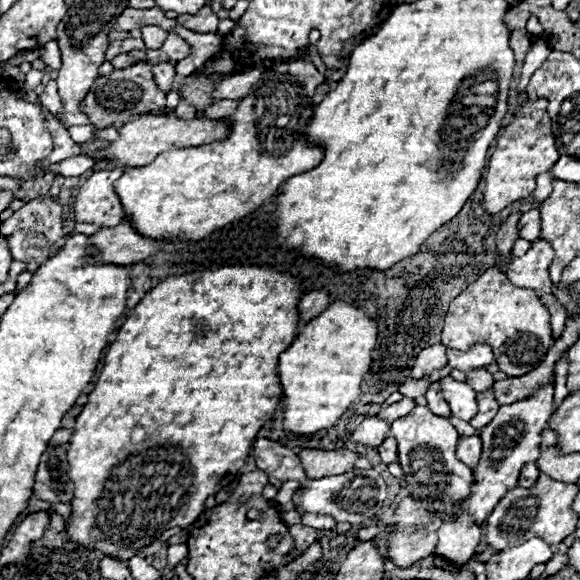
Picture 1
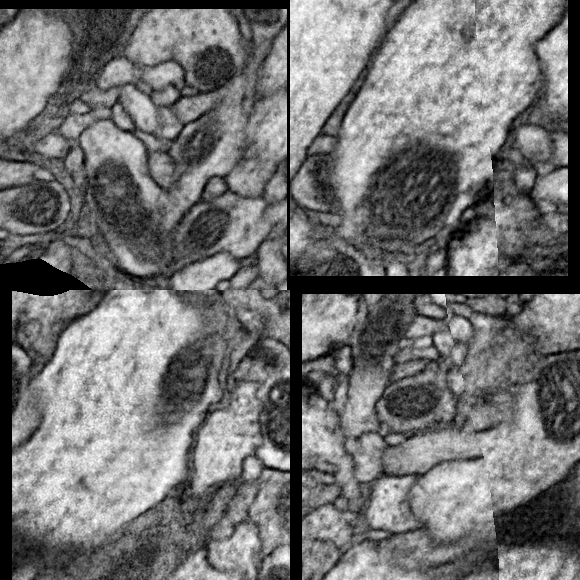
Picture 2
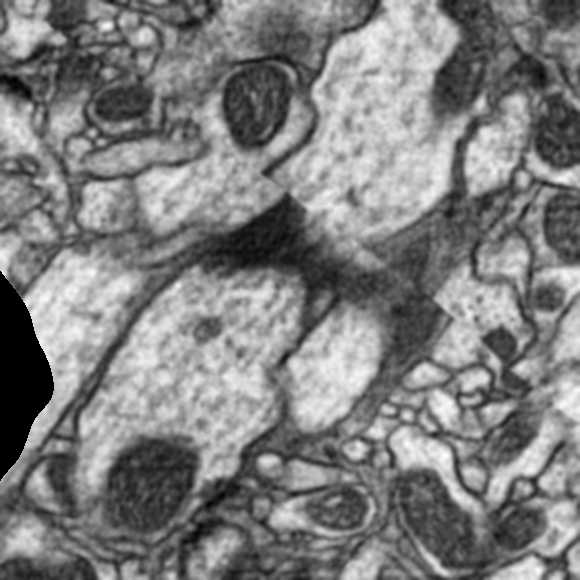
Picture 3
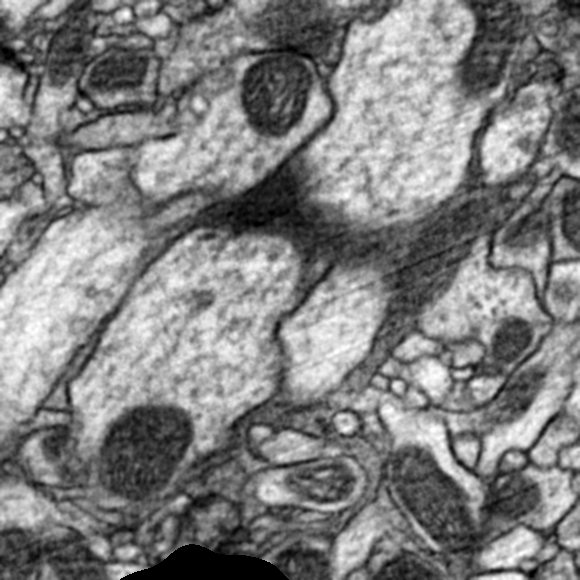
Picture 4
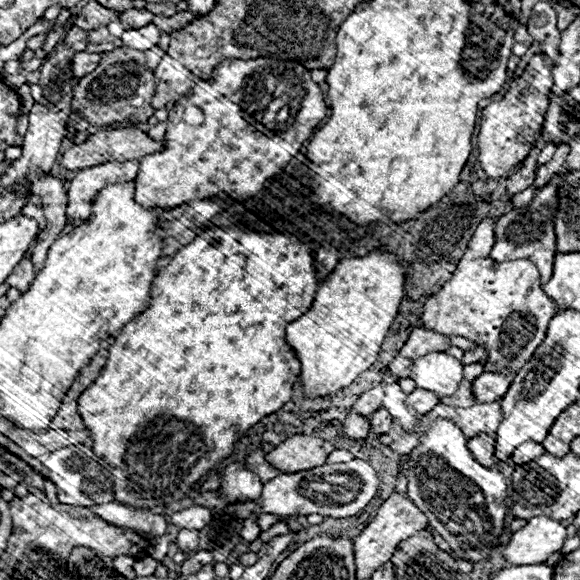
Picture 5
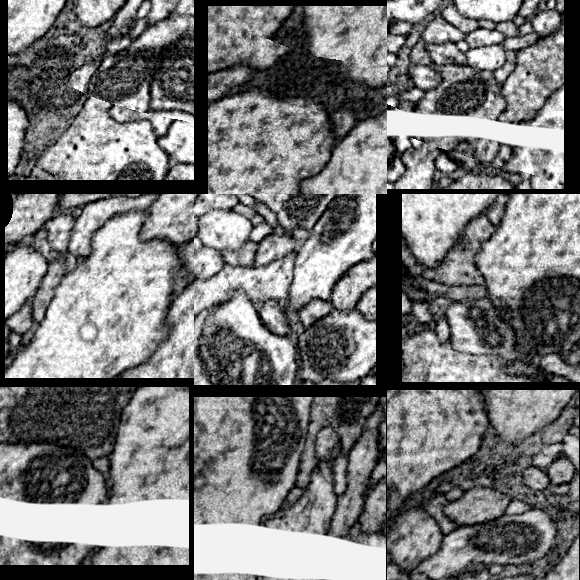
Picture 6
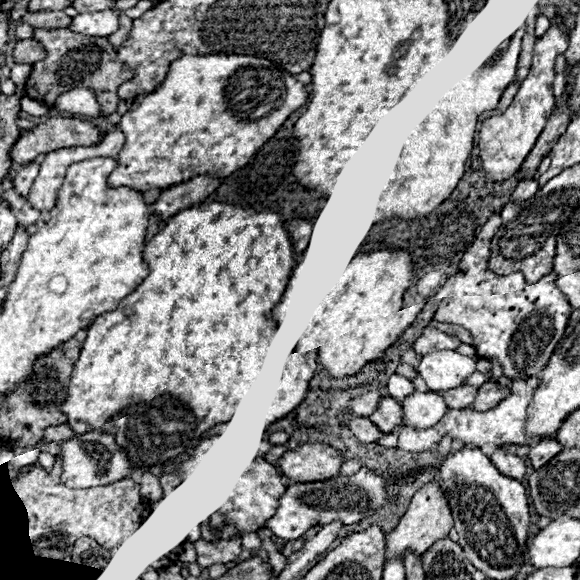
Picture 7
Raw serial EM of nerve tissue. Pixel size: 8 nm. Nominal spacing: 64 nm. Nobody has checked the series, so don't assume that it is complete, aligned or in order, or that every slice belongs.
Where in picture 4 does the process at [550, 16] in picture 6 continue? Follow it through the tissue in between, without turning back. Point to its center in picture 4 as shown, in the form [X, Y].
[216, 0]

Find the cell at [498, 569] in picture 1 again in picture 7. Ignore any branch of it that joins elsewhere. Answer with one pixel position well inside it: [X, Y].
[560, 544]

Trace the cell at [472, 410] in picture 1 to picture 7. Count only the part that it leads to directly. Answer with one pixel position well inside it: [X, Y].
[442, 370]

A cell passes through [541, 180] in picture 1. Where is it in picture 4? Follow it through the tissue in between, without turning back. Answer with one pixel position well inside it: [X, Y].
[543, 166]

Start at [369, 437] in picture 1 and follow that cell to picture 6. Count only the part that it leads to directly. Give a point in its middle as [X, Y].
[537, 479]

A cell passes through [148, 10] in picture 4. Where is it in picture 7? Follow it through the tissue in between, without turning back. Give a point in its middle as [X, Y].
[90, 2]

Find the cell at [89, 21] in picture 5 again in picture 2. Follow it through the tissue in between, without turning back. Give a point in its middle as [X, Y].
[420, 327]

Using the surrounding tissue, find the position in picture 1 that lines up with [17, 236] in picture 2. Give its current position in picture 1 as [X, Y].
[333, 524]

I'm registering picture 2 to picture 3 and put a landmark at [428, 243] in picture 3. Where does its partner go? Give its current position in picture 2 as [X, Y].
[159, 529]

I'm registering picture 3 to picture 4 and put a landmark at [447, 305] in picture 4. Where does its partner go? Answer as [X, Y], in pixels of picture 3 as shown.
[455, 332]

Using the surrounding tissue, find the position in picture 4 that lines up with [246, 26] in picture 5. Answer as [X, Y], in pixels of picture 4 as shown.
[256, 18]

